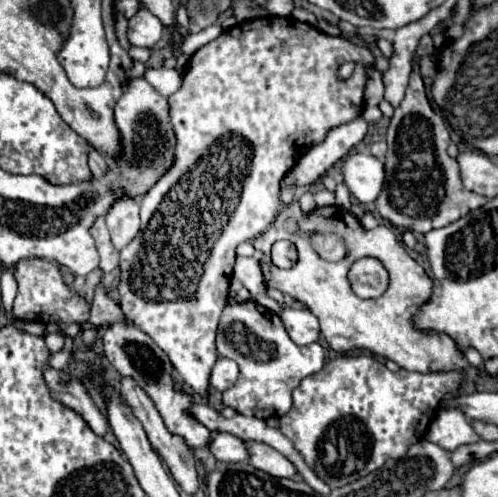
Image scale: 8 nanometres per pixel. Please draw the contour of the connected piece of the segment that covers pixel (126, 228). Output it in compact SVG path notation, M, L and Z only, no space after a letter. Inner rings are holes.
M122 195L114 201L110 211L106 213L106 225L112 235L112 243L118 251L122 251L140 231L138 217L138 201L130 195Z

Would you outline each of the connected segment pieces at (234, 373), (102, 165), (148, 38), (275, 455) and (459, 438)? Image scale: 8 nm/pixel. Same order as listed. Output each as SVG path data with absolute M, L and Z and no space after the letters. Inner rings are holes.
M218 357L212 373L210 373L210 385L218 391L226 391L228 387L234 385L238 379L238 365L232 359Z
M90 151L90 155L88 155L88 165L90 165L90 171L92 171L92 175L96 177L96 179L102 179L102 175L106 175L108 173L108 165L106 165L106 161L104 161L104 157L98 153L98 151Z
M140 5L136 15L128 19L128 41L136 47L152 49L162 37L162 21L150 13L146 5Z
M244 441L248 449L248 463L272 477L292 477L294 475L294 465L278 451L272 447L266 447L264 443L254 443L254 441Z
M439 409L434 421L428 427L426 439L444 447L446 451L456 449L458 445L478 443L480 435L474 435L470 421L458 409Z

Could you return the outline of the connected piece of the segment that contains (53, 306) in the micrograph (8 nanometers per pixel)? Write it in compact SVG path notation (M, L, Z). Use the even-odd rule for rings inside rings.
M32 257L22 259L16 263L14 277L18 281L18 293L12 305L12 317L20 321L30 323L78 323L82 327L82 341L88 349L94 349L94 343L98 339L98 329L88 323L90 319L90 303L78 295L70 285L64 283L62 271L54 261Z

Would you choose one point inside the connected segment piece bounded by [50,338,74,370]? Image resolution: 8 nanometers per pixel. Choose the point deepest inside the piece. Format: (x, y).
(59, 360)

